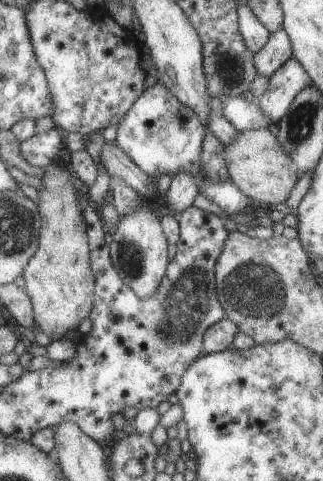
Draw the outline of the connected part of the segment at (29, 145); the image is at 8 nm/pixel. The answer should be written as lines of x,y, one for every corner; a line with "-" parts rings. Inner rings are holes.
53,127
50,131
33,135
20,141
22,156
37,168
51,166
53,158
59,154
65,138
61,127

